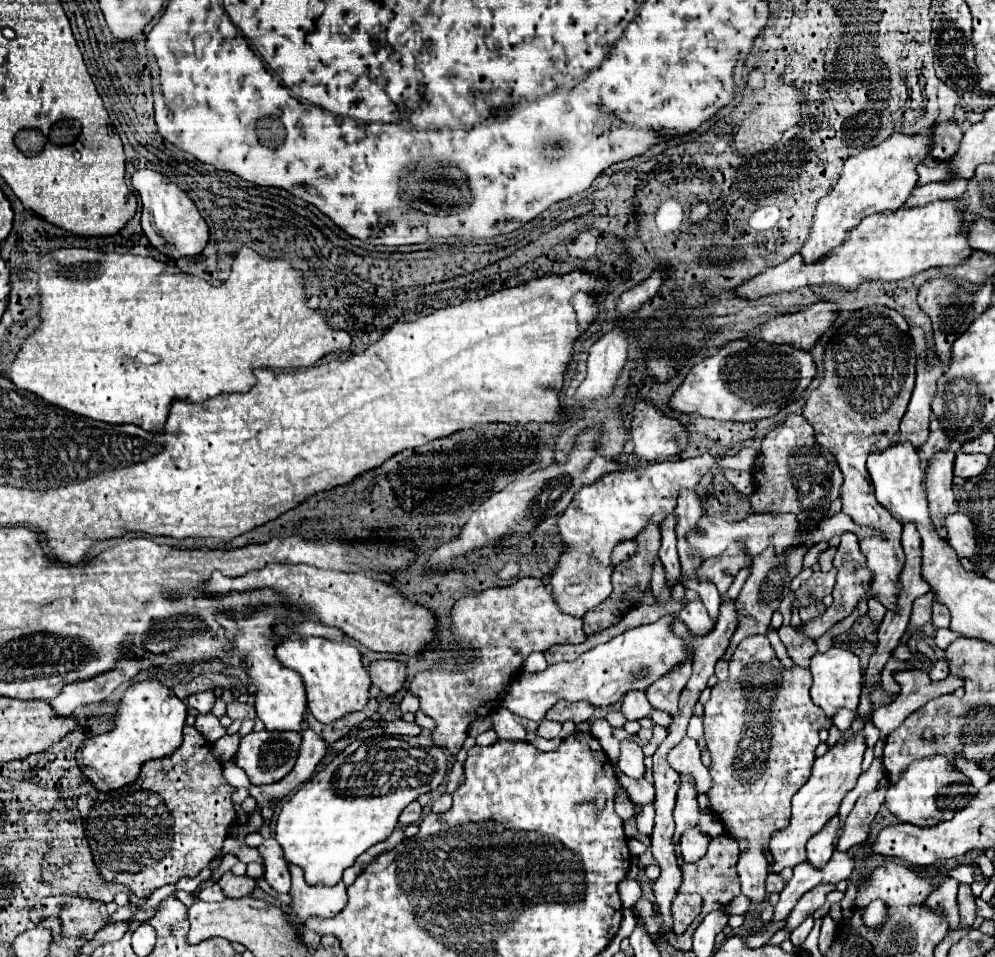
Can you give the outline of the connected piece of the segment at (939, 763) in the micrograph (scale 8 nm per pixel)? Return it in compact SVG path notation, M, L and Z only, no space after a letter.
M933 755L915 759L909 763L909 767L901 773L899 781L893 783L887 791L885 805L887 809L901 821L917 825L917 827L929 827L941 821L951 819L957 811L967 807L967 803L977 795L971 781L957 771L945 755Z

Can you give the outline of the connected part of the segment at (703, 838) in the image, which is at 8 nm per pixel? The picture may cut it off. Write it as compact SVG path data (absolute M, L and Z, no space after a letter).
M689 829L681 835L681 857L683 861L699 861L707 853L709 837L697 829Z

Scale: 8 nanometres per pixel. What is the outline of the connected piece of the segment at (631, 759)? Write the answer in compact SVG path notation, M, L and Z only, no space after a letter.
M623 739L621 741L621 755L617 761L619 771L623 771L629 777L643 777L645 765L643 765L643 751L633 739Z

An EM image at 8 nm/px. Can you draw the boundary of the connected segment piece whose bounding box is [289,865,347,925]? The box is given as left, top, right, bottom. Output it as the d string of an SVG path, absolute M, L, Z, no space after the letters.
M289 865L291 871L291 921L295 925L303 925L309 917L333 917L337 915L345 903L347 893L345 885L337 883L333 887L309 887L303 881L301 869Z

